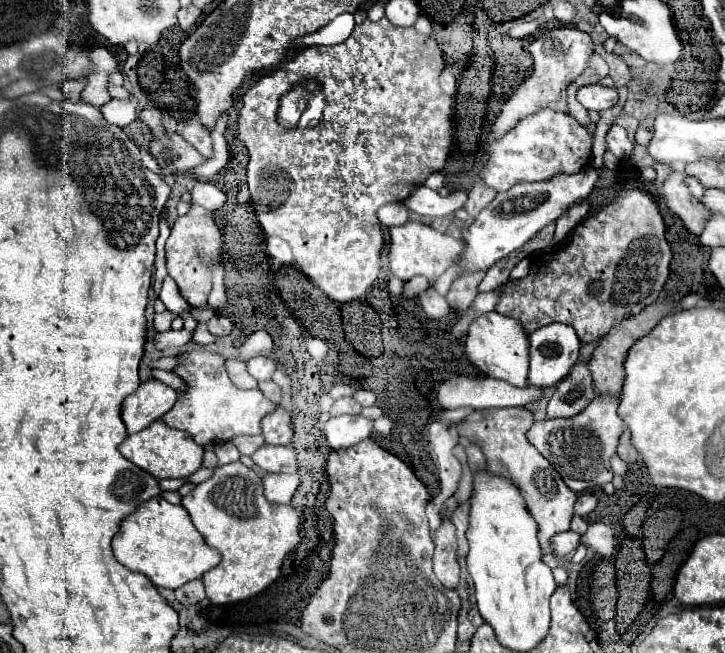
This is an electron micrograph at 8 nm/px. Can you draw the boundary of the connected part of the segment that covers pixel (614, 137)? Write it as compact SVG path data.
M612 125L608 131L608 149L618 157L618 159L628 159L632 153L634 143L630 143L628 133L620 125Z

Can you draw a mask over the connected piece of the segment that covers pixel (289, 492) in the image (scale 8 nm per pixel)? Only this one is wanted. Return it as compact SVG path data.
M268 473L262 477L262 481L264 481L264 495L274 505L288 505L300 485L298 475Z

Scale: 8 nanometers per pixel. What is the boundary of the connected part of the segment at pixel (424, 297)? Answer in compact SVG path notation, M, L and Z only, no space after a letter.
M428 289L428 291L424 291L420 295L420 305L426 311L426 315L428 317L434 317L434 319L436 317L444 317L450 311L448 301L438 291L434 291L434 289Z

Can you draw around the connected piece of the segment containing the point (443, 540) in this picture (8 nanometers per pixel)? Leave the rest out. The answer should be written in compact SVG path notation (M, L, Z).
M442 519L440 527L434 533L434 573L446 589L456 589L458 585L458 559L456 559L456 535L454 523L450 519Z

